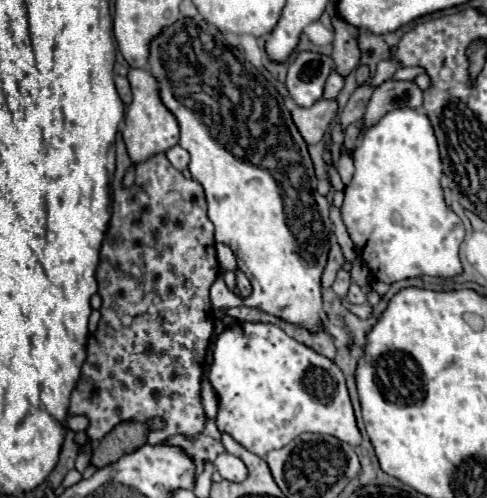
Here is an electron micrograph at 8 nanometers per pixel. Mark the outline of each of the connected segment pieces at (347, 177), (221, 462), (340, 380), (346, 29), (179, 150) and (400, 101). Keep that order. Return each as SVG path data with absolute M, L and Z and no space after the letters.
M348 154L342 156L342 158L336 162L336 168L338 168L338 174L342 176L342 182L348 184L348 182L352 180L352 174L354 174L354 162L352 162L352 158L350 158Z
M222 452L216 460L214 460L216 470L222 474L222 478L232 480L232 482L242 482L248 476L248 470L244 468L244 462L228 452Z
M234 322L230 324L214 344L214 362L210 364L206 378L210 380L216 398L218 414L216 426L220 432L230 434L238 444L256 456L264 458L270 450L290 444L296 436L304 432L330 434L352 446L360 444L360 430L356 426L354 410L346 390L344 374L326 356L316 354L304 344L292 340L284 330L274 324L262 322Z
M332 10L332 24L334 24L334 30L336 30L332 58L336 62L336 72L342 78L346 78L360 64L360 50L358 50L358 44L356 44L358 30L354 26L346 24L344 20L340 20L334 14L334 10Z
M180 144L172 146L172 148L166 152L166 156L168 156L168 160L172 162L172 166L174 166L176 170L186 170L186 168L188 168L190 154L188 154Z
M386 80L384 84L380 84L374 90L362 124L372 126L386 112L390 112L394 108L404 108L404 106L420 110L422 108L422 90L416 86L414 80Z

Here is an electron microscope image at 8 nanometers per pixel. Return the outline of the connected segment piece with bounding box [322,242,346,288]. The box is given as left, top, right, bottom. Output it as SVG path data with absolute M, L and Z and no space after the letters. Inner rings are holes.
M336 242L336 244L330 248L328 264L326 264L326 270L324 270L324 274L322 274L322 286L324 286L324 288L328 288L328 286L334 282L336 272L338 272L344 264L346 264L346 260L344 260L342 248L340 248L340 246L338 246L338 242Z

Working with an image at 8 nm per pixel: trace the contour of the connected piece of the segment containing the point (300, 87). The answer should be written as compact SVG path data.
M300 52L288 68L286 88L298 106L312 106L322 98L324 82L334 70L332 58L318 52Z

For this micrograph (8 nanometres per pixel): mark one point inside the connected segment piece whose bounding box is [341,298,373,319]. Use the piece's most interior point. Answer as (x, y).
(364, 311)

